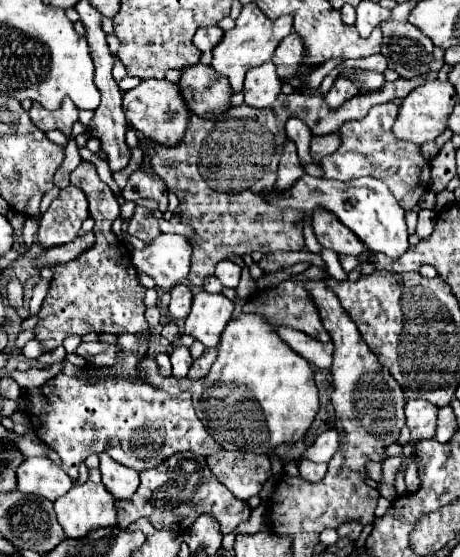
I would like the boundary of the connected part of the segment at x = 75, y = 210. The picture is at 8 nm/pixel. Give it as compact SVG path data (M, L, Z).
M69 183L59 191L59 197L41 215L37 241L43 247L56 247L77 237L81 223L89 217L89 203L85 193Z

